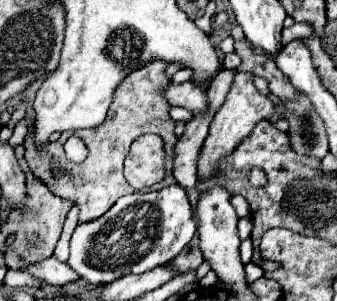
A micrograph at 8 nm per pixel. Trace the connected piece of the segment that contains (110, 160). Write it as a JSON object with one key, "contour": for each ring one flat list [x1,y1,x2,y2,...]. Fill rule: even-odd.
{"contour":[[156,59,156,61,146,63,142,69,132,71,132,75,128,75,128,79,124,79,124,83,120,83,120,87,116,89,108,117,102,125,92,127,92,129,78,129,78,131,62,133,62,137,58,141,44,147,44,153,36,151,36,147,32,147,32,135,26,137,24,147,26,147,26,161,30,165,30,171,38,179,42,179,46,185,48,185,48,181,52,181,48,187,56,195,74,199,80,205,80,221,92,221,92,219,104,215,116,203,116,199,120,199,126,193,132,193,132,187,128,185,128,181,122,175,122,165,124,165,124,157,128,155,132,141,138,139,140,135,156,133,164,139,168,173,166,173,166,179,158,185,158,189,162,189,166,185,176,185,172,167,174,167,174,147,178,143,178,137,174,133,176,123,170,117,172,107,170,107,168,99,164,97,166,87,172,83,172,79,166,75,166,65,168,65,166,61],[70,135,78,135,88,147,88,157,82,163,66,163,66,153,64,153,62,145],[48,165,50,167,54,165,60,173,66,173,68,177,48,173]]}

